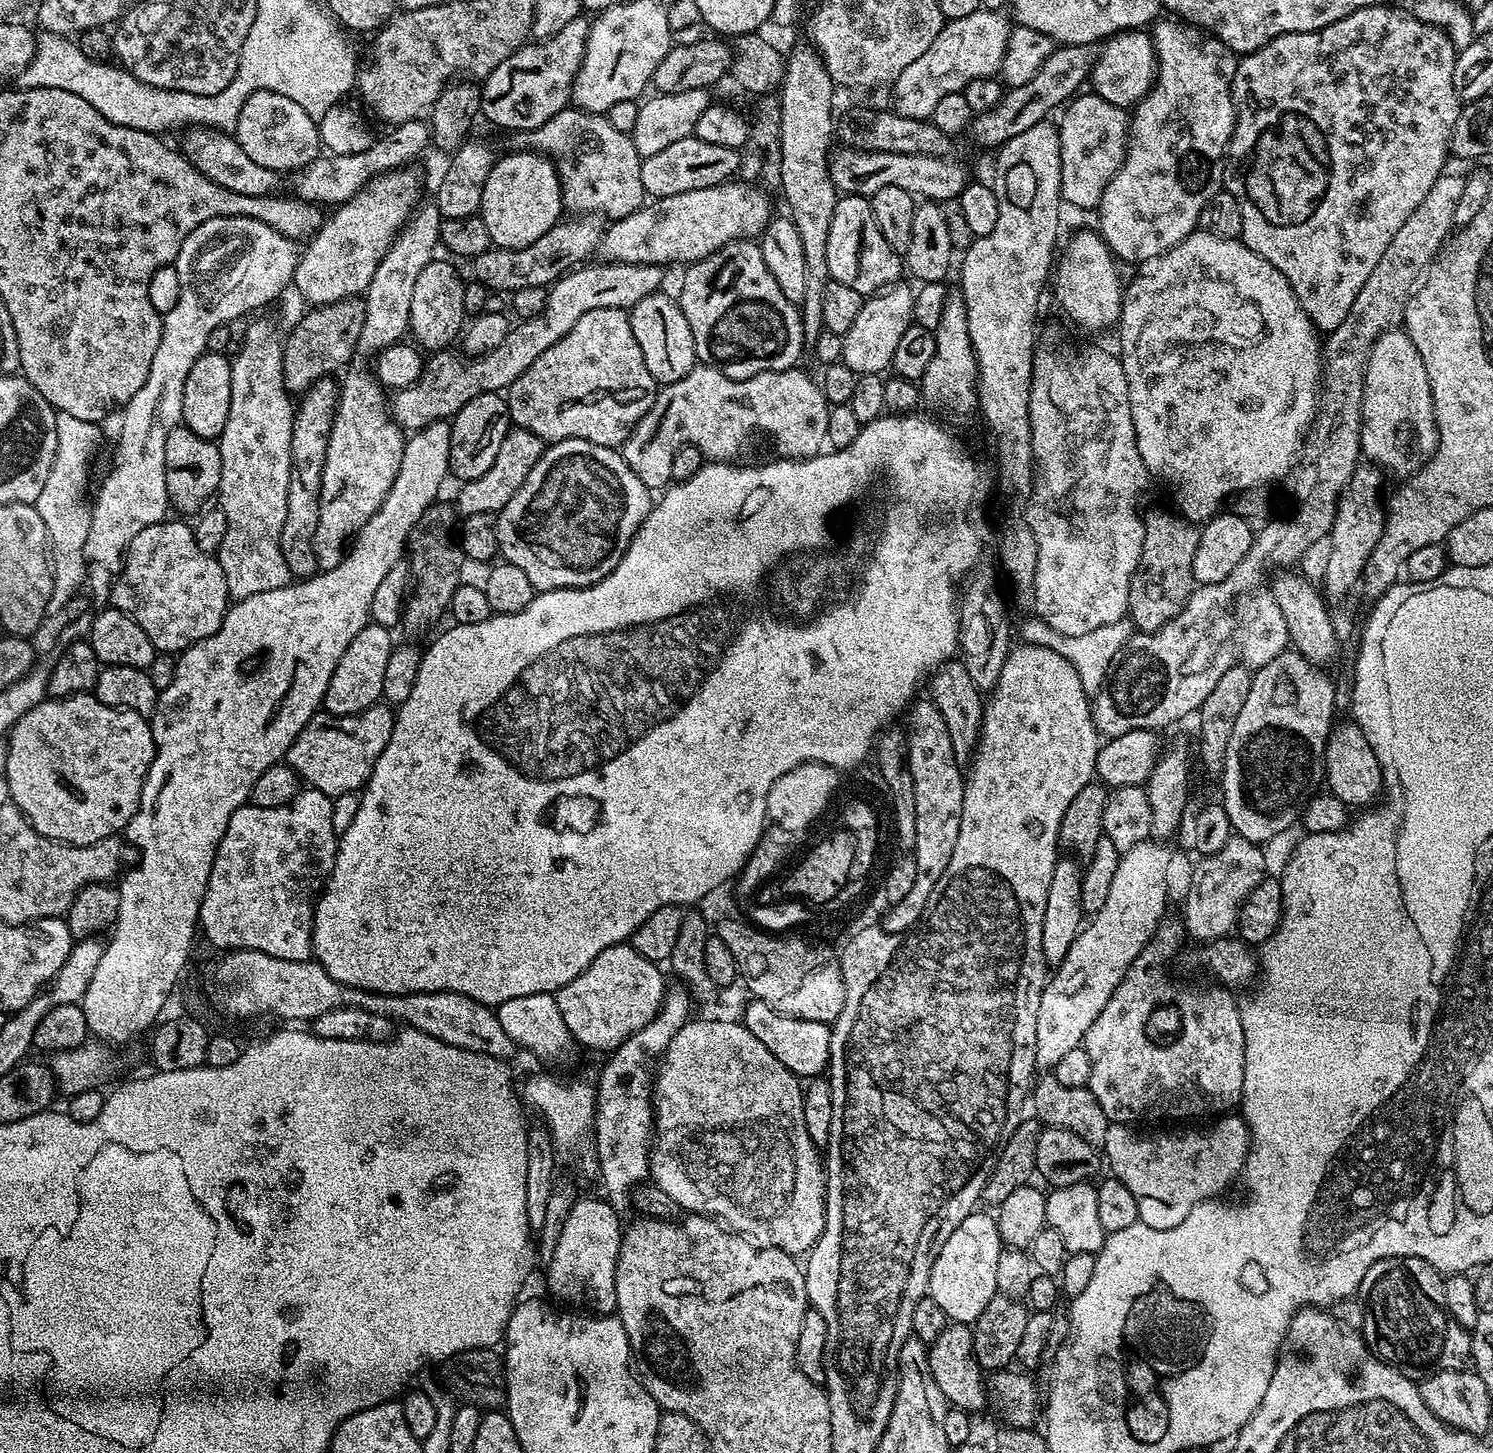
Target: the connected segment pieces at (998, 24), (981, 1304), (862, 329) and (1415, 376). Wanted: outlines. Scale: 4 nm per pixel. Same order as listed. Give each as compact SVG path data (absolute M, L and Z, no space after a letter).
M981 10L974 14L966 14L966 18L947 21L944 29L938 34L938 38L934 38L930 50L926 50L926 54L920 55L915 62L910 62L910 66L906 66L906 70L902 70L900 77L891 85L890 91L892 91L893 98L896 99L894 111L899 116L906 118L929 119L934 106L938 106L938 101L946 98L946 94L963 92L964 87L974 78L995 77L1000 71L1000 62L1008 45L1009 31L1009 17L1000 10Z
M973 1210L932 1257L927 1295L942 1306L945 1317L958 1324L975 1324L995 1296L998 1282L998 1258L1002 1251L995 1215Z
M904 282L889 284L887 288L867 297L858 310L858 318L850 325L850 330L844 332L844 355L842 363L851 372L861 376L875 376L883 373L883 368L887 369L894 358L894 350L906 334L908 325L913 323L912 318L912 298L914 292L907 288Z
M1403 330L1383 332L1376 339L1371 350L1368 351L1368 364L1364 367L1364 397L1360 407L1360 451L1363 459L1369 465L1383 470L1387 475L1389 472L1392 476L1400 476L1399 478L1411 476L1413 472L1417 472L1431 458L1432 451L1436 449L1436 420L1432 417L1433 414L1434 406L1432 405L1432 395L1430 394L1430 378L1426 378L1426 366L1422 366L1422 358L1418 354L1414 342L1410 339L1407 332Z

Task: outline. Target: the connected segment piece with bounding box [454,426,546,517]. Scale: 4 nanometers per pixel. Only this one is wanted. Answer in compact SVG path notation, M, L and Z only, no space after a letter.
M509 427L506 438L502 438L502 446L498 449L490 470L486 470L482 478L474 478L459 485L460 497L454 500L459 515L466 517L470 514L500 513L506 502L510 502L510 498L514 498L514 494L522 490L526 478L530 478L530 470L538 466L538 458L542 458L545 447L545 440L538 438L538 434L525 428Z

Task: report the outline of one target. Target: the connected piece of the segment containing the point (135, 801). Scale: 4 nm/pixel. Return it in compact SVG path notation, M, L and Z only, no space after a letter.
M92 694L69 696L64 699L46 698L38 706L34 706L11 729L10 755L8 757L8 792L11 803L23 812L24 817L32 823L36 832L48 840L59 840L62 844L76 844L85 848L97 844L100 840L107 840L123 833L134 814L140 810L140 799L143 796L144 783L148 778L148 771L156 758L156 743L152 737L152 725L145 717L138 715L134 710L125 708L111 708L96 699Z

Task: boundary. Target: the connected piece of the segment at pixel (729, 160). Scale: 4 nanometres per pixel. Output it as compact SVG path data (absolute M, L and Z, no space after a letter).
M690 135L666 146L666 150L658 150L658 154L650 154L640 161L642 186L649 197L659 198L670 194L686 194L686 190L702 190L714 188L731 181L740 170L740 153L730 146L714 146L710 142L702 142L702 138Z

